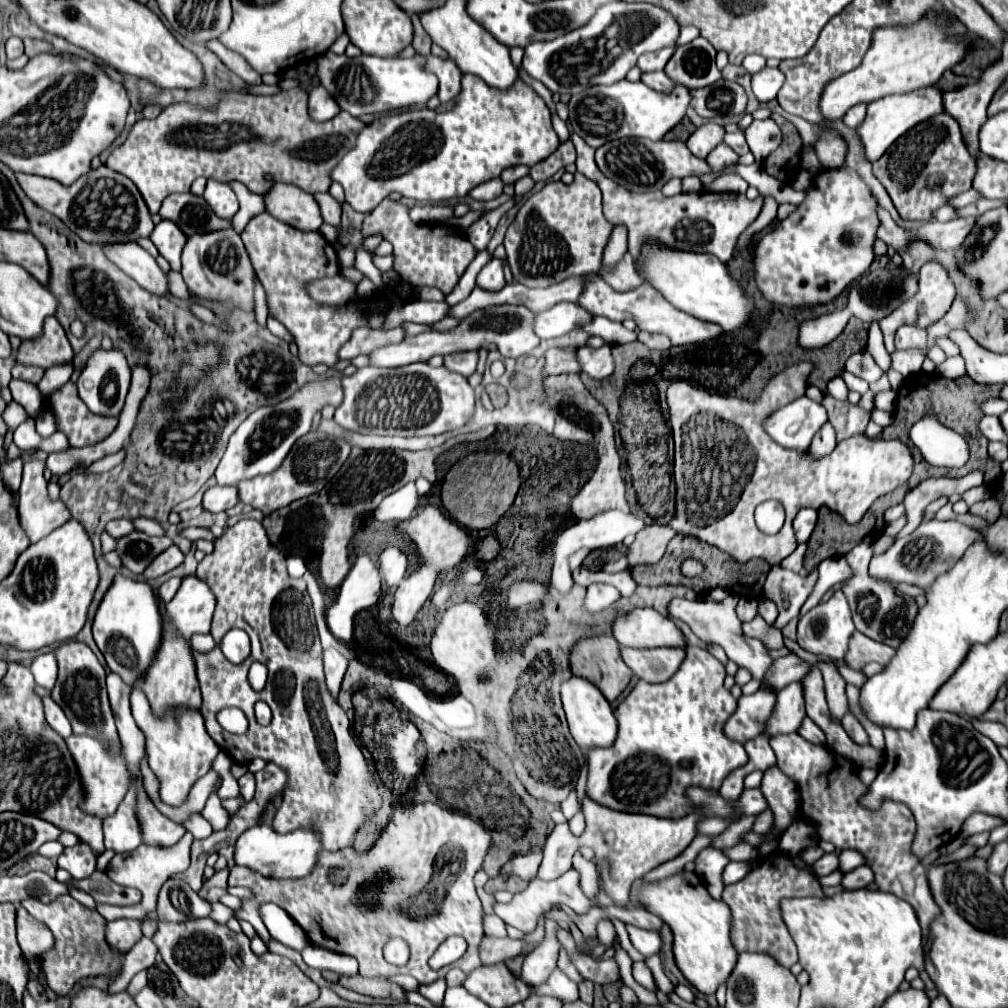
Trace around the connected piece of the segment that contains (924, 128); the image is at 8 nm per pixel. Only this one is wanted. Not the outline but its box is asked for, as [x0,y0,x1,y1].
[873,113,977,221]

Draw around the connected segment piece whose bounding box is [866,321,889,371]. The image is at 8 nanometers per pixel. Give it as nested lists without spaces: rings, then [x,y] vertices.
[[[877,321],[872,322],[868,331],[868,339],[866,343],[866,351],[873,355],[873,359],[877,361],[877,365],[887,371],[889,367],[889,353],[884,346],[883,335]]]

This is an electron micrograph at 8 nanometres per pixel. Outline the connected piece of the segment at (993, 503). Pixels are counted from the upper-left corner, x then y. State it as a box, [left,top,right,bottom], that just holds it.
[969,497,1001,523]

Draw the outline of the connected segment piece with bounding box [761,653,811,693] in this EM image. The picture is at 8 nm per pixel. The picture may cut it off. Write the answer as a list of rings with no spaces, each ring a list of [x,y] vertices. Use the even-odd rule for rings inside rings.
[[[789,653],[787,657],[781,657],[781,659],[775,659],[773,661],[773,665],[769,667],[769,671],[765,673],[765,679],[763,679],[765,683],[761,681],[761,685],[769,687],[771,691],[777,693],[785,685],[789,685],[793,681],[801,681],[801,677],[807,675],[809,667],[811,665],[807,661],[803,661],[797,655]]]

